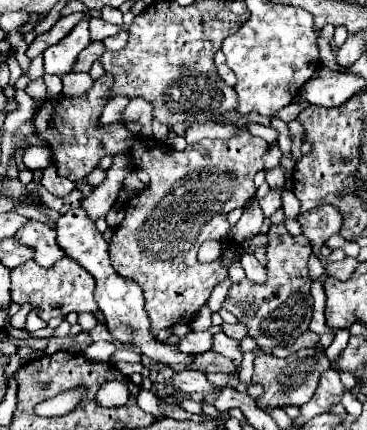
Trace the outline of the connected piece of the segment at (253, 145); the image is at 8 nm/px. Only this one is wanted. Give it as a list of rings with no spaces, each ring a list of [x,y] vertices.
[[[247,126],[237,128],[235,136],[231,138],[203,138],[201,142],[187,146],[183,152],[173,152],[155,139],[135,140],[131,158],[137,168],[143,168],[151,176],[151,180],[147,188],[133,194],[125,202],[125,218],[115,228],[109,244],[109,256],[111,266],[119,276],[127,276],[143,288],[145,310],[155,334],[173,324],[189,324],[199,308],[209,300],[211,290],[227,278],[227,268],[223,266],[221,258],[203,264],[197,260],[197,250],[205,240],[229,240],[233,226],[227,222],[227,214],[235,208],[243,208],[255,196],[253,176],[263,170],[263,154],[267,148],[269,144],[263,138],[253,136]]]

